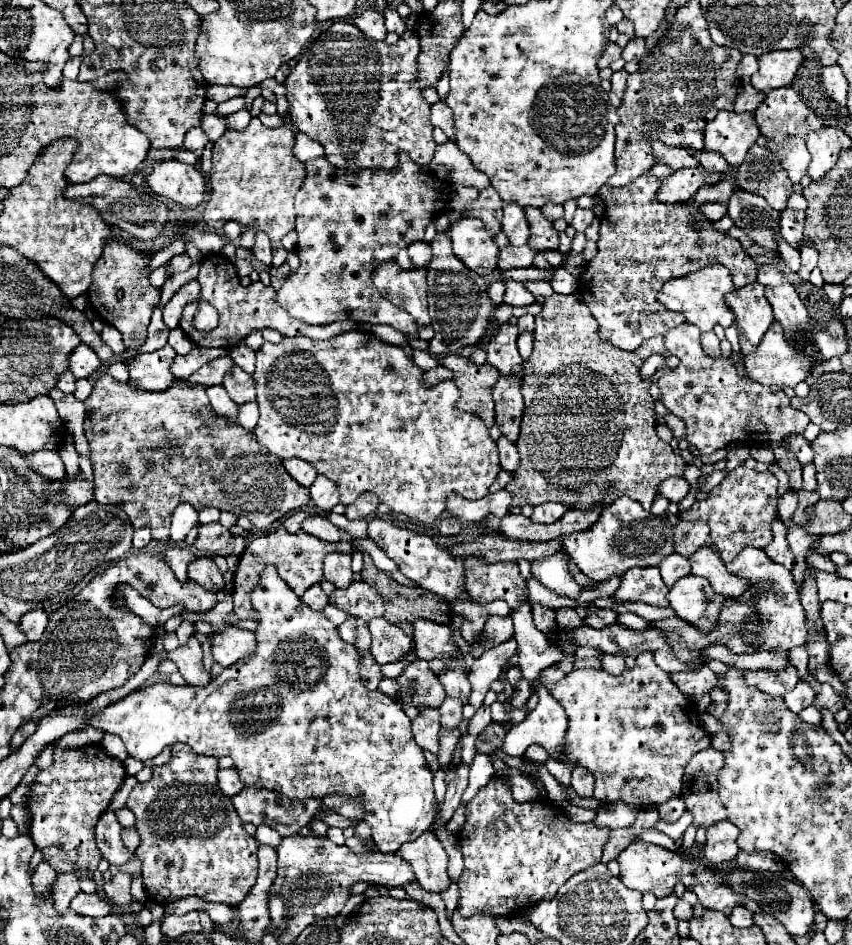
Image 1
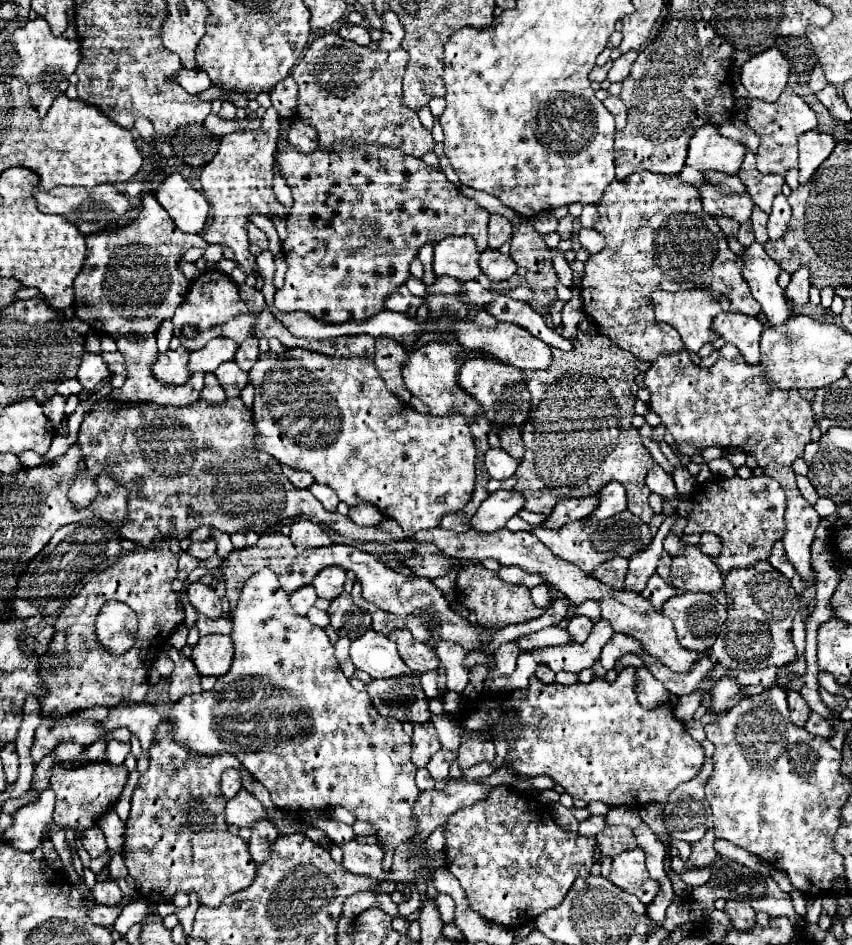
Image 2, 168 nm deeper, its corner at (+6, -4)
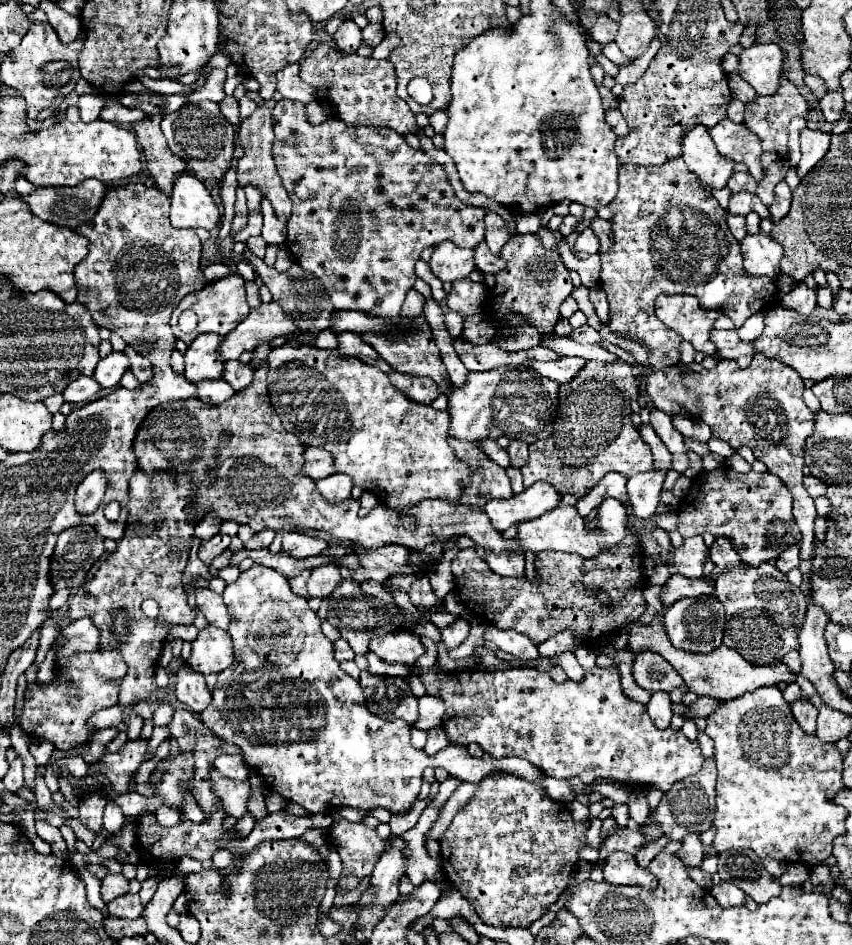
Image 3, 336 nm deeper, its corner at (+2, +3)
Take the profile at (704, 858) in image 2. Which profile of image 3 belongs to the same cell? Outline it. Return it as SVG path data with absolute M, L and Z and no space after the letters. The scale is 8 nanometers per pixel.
M687 835L681 841L681 849L675 853L687 867L701 867L701 861L705 857L705 847L699 841L699 835Z

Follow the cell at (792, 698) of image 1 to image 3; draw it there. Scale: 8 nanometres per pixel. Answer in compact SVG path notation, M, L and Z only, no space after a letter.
M799 699L797 703L791 705L791 711L795 715L795 721L799 723L801 729L805 729L805 733L815 735L815 723L817 723L817 709L807 701L807 699Z

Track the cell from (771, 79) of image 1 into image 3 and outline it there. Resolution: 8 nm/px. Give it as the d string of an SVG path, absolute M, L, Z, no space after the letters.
M753 45L739 53L737 73L757 91L757 95L771 95L779 87L783 53L779 45Z

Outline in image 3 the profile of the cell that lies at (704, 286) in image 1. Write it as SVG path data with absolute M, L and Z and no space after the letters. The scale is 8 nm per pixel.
M659 295L655 301L657 317L673 331L689 341L695 351L703 355L715 355L717 349L709 339L713 323L721 317L717 311L699 307L699 299L691 295Z

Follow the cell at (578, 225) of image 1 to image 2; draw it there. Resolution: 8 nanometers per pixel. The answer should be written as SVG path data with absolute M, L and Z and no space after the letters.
M565 216L565 218L561 218L559 220L559 228L557 228L557 232L561 234L561 238L563 240L569 240L571 238L571 232L573 232L573 222L575 222L575 218L573 216Z

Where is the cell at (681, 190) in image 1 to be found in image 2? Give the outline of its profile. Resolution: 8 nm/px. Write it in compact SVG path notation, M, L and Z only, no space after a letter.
M711 182L697 186L697 192L701 196L703 210L711 216L731 216L739 224L751 218L753 200L749 194L721 194Z

